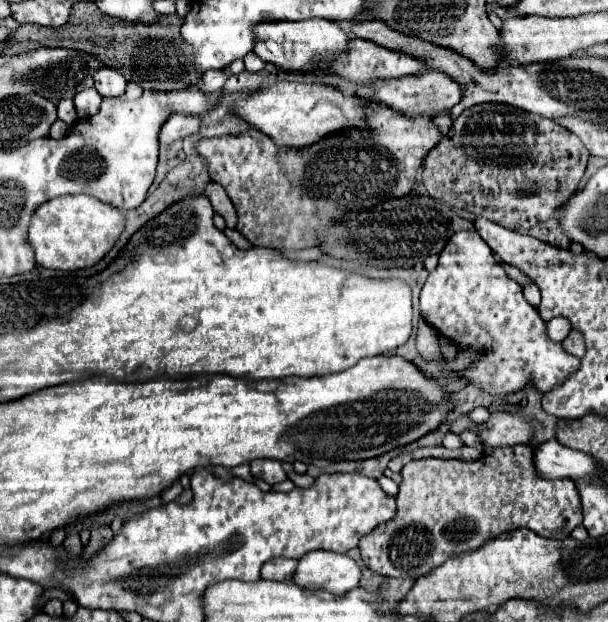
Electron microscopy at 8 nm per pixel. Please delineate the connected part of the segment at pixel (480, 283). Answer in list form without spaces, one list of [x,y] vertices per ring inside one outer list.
[[[461,230],[451,236],[443,252],[439,254],[439,266],[429,272],[429,278],[421,290],[421,314],[427,318],[427,322],[443,336],[455,340],[459,348],[475,348],[481,352],[481,358],[475,366],[471,366],[465,372],[459,372],[461,376],[473,380],[485,390],[491,390],[495,394],[507,394],[523,388],[531,376],[541,392],[549,392],[555,384],[565,380],[575,368],[579,366],[579,358],[567,354],[561,344],[551,342],[545,336],[545,322],[541,320],[537,308],[533,308],[523,292],[523,288],[507,278],[503,266],[495,262],[493,250],[483,242],[483,238],[473,230]]]

